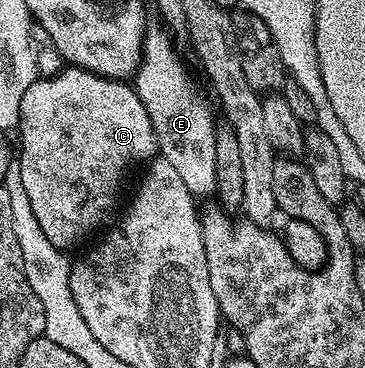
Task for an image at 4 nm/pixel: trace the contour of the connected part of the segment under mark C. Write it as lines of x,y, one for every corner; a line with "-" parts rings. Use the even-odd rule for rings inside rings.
65,67
58,75
40,77
31,83
22,98
19,133
18,164
22,187
26,187
26,199
30,199
30,208
34,211
34,219
38,219
38,227
42,227
42,235
61,251
113,224
116,208
120,205
124,172
139,161
151,162
158,153
150,115
135,88
123,80
99,77
75,67

